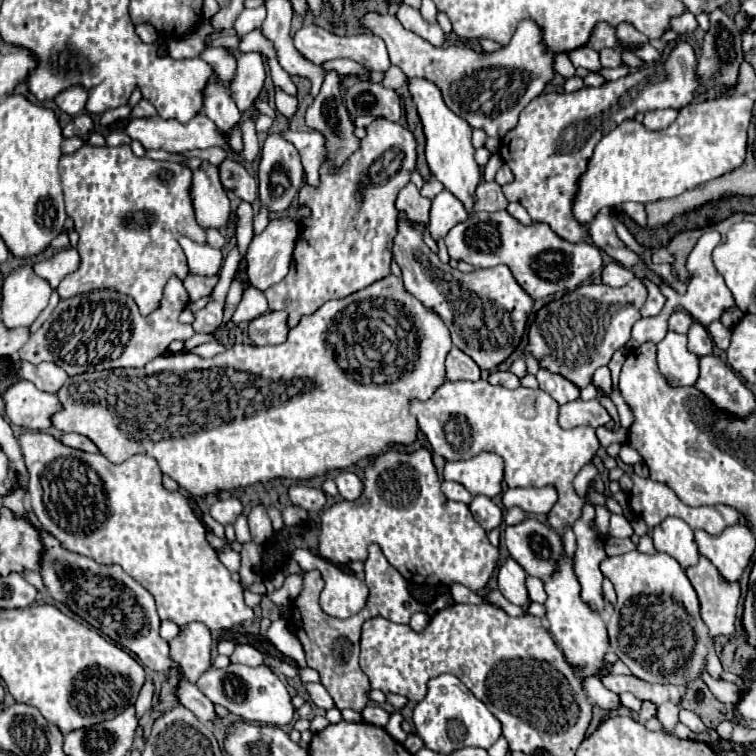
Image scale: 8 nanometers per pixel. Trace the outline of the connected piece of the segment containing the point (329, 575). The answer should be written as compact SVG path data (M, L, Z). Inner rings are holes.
M295 549L293 559L303 565L303 569L317 569L325 581L325 587L321 591L321 609L327 615L347 619L355 613L359 613L365 607L369 589L367 585L357 579L353 573L341 571L333 563L321 559L319 555L313 555L307 549Z

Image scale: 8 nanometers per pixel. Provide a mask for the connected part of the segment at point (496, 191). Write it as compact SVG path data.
M481 181L475 193L475 205L473 211L501 211L507 207L507 199L501 191L501 185L491 181Z

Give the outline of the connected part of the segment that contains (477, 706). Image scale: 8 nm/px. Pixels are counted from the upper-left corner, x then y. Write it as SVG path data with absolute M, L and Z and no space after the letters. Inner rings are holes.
M437 675L427 683L427 695L417 703L413 723L425 747L443 755L451 755L463 747L489 749L501 737L497 717L455 675Z

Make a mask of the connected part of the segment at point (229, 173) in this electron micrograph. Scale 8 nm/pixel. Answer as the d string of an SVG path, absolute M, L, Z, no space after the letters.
M227 157L219 165L219 181L227 191L233 191L241 201L253 203L257 199L257 179L233 157Z

